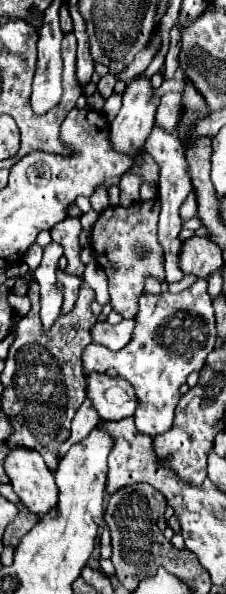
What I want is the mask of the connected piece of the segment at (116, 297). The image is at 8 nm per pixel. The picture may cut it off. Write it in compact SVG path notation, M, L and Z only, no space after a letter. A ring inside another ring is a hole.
M139 201L131 207L107 207L101 211L97 223L91 229L91 245L97 263L105 269L109 279L109 295L113 311L121 313L125 319L137 315L137 297L143 293L143 283L147 275L163 281L163 249L157 243L157 217L159 201Z

